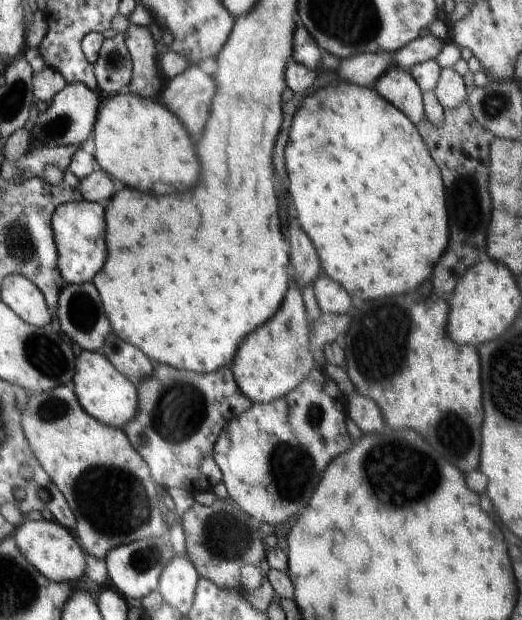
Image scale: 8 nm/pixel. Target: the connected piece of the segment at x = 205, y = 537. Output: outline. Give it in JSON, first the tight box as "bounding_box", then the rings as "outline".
{"bounding_box":[179,497,269,591],"outline":[[[216,497],[209,506],[195,501],[179,520],[184,529],[186,555],[194,561],[200,577],[209,579],[216,587],[234,591],[241,583],[243,565],[264,564],[269,543],[264,543],[250,516],[230,497]]]}

